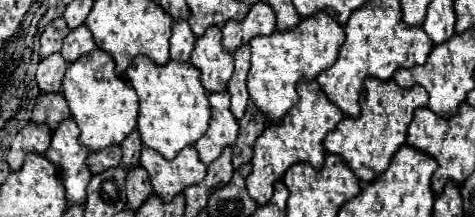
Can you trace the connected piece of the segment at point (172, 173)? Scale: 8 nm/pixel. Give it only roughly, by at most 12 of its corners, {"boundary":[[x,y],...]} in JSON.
{"boundary":[[142,147],[140,165],[154,193],[174,199],[200,183],[208,167],[194,147],[168,161]]}

